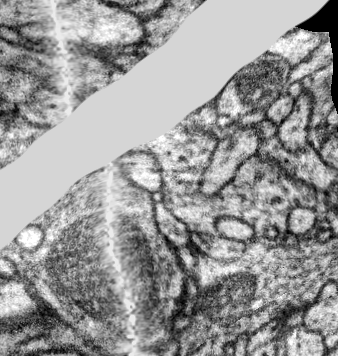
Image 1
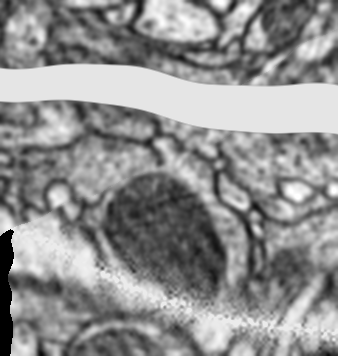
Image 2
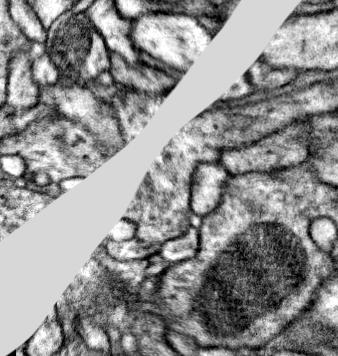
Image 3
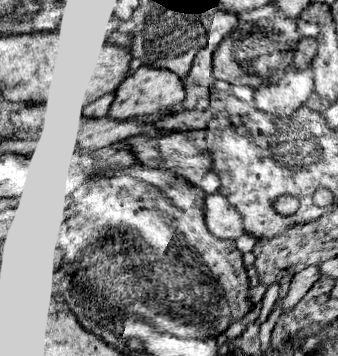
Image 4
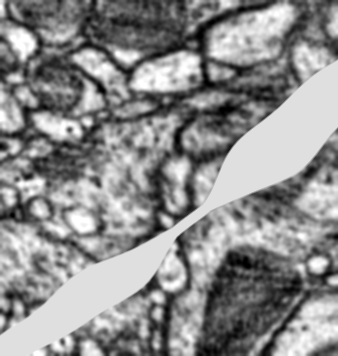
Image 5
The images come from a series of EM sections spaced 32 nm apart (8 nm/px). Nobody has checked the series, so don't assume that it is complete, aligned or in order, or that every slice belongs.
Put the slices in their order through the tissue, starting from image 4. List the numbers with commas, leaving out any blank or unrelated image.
4, 5, 2, 3, 1

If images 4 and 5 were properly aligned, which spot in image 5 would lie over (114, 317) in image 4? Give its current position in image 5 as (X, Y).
(256, 323)

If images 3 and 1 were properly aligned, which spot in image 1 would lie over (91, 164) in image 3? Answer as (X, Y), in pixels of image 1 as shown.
(230, 199)

